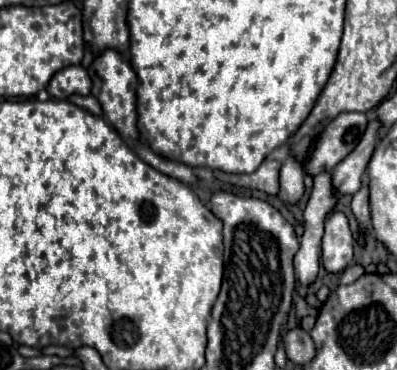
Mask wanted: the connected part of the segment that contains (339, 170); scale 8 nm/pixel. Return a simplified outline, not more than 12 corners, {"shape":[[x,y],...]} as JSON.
{"shape":[[371,120],[357,148],[331,172],[337,194],[355,194],[379,138]]}

